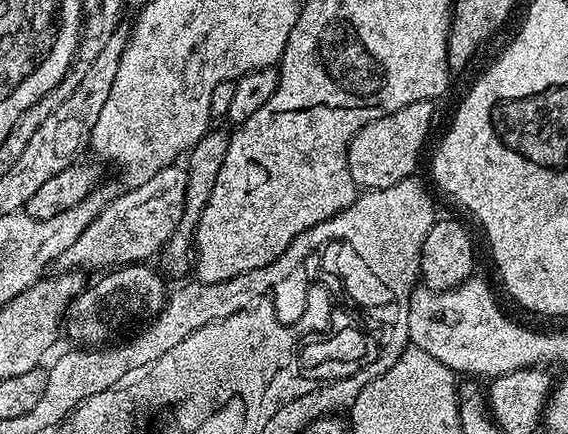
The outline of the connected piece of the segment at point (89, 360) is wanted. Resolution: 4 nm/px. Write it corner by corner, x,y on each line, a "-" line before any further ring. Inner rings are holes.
327,218
314,228
298,235
277,262
251,270
243,278
232,278
228,282
205,283
192,280
189,281
189,286
180,286
173,294
171,291
164,305
160,307
160,313
151,319
156,326
160,326
160,330
164,330
164,334
156,334
156,326
148,322
143,327
144,331
137,338
130,339
125,346
112,344
107,348
76,348
80,350
72,350
69,354
62,355
52,367
47,367
48,379
42,399
44,402
56,402
56,398
60,398
60,402
64,402
64,411
69,413
73,405
82,404
86,396
105,390
124,371
134,370
136,366
143,366
144,362
156,358
158,354
163,353
164,349
168,349
168,345
179,342
185,334
196,329
196,326
200,326
200,322
208,322
208,318
220,318
220,314
225,314
228,318
232,316
232,310
236,310
236,306
244,306
244,302
252,302
256,294
260,294
260,291
267,289
272,282
288,274
296,262
303,258
308,250
316,246
316,243
327,239
337,230
337,219
-
56,386
60,386
60,390
56,390

